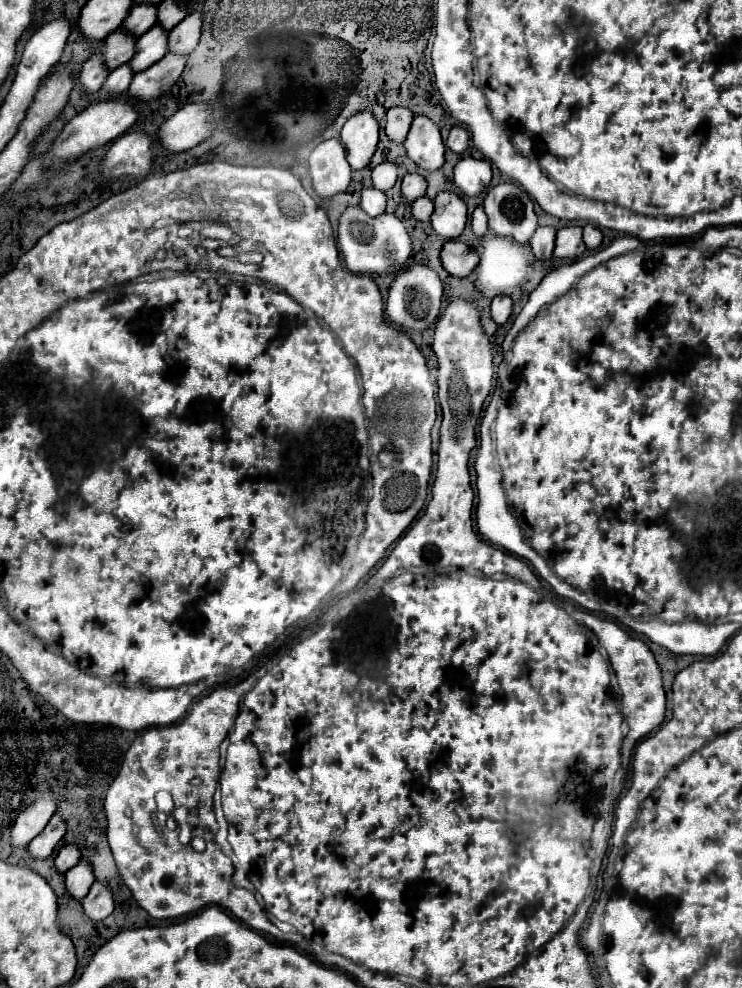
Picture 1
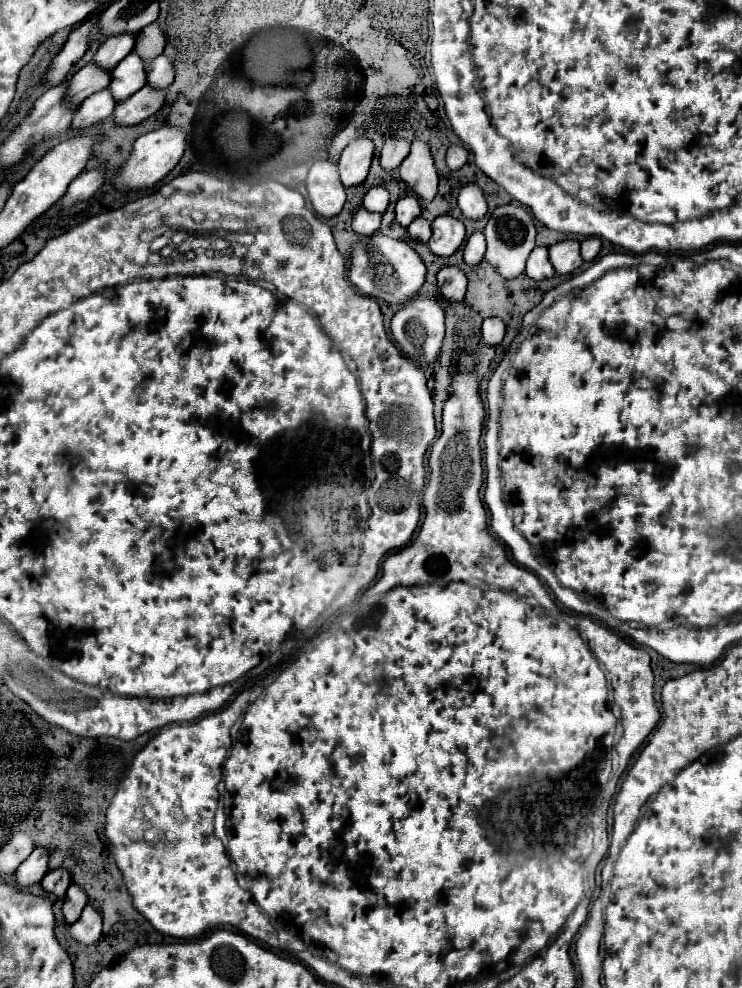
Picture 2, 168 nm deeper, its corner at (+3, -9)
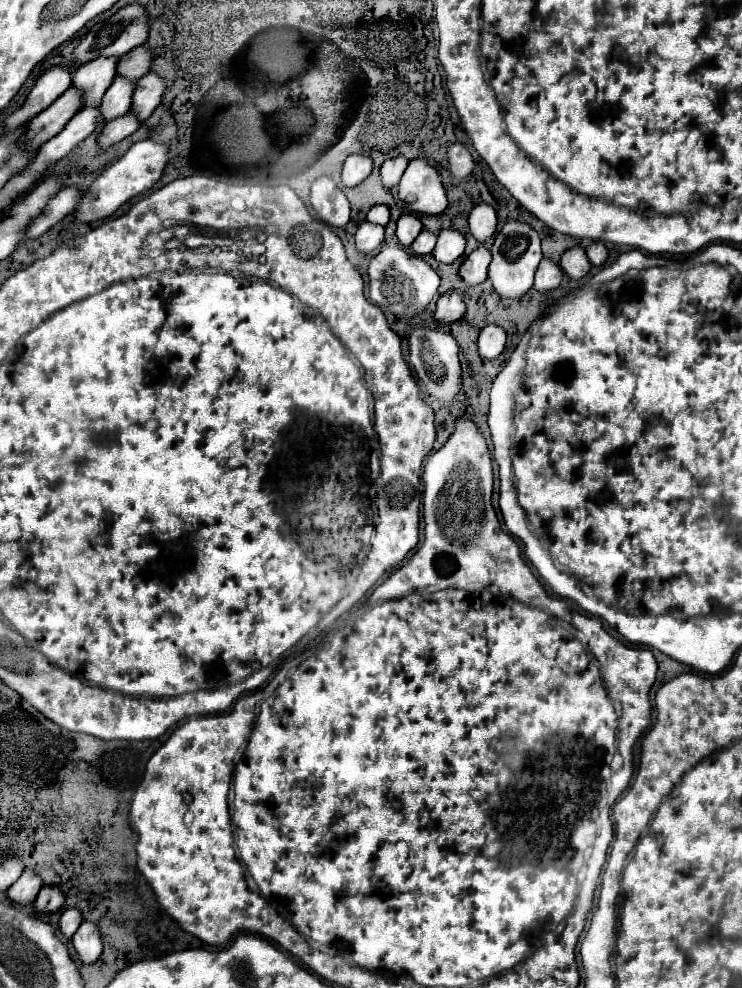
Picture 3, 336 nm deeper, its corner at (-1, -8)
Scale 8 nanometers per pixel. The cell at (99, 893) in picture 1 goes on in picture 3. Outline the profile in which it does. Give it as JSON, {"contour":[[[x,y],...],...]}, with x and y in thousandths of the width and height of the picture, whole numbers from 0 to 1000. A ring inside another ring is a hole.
{"contour":[[[112,933],[96,951],[112,976],[125,976],[136,968],[136,947],[125,933]]]}

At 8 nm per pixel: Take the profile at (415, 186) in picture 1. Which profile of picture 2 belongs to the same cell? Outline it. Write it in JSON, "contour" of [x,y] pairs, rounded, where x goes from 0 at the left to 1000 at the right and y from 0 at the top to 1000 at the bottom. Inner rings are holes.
{"contour":[[[549,197],[543,201],[535,203],[535,210],[532,210],[532,222],[540,230],[549,230],[554,228],[554,224],[559,220],[567,218],[567,210],[565,210],[565,203],[559,197]]]}

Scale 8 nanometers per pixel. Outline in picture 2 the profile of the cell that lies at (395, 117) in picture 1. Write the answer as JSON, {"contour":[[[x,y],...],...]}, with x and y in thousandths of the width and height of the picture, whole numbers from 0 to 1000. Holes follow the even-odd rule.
{"contour":[[[522,137],[519,147],[516,147],[513,155],[511,155],[513,169],[519,173],[535,171],[543,165],[543,161],[549,159],[549,155],[551,155],[551,147],[554,147],[554,143],[543,141],[538,137]]]}

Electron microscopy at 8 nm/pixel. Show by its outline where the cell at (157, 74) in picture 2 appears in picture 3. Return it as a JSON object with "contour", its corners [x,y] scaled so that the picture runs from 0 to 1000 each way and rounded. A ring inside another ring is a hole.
{"contour":[[[212,73],[195,75],[187,83],[182,83],[179,107],[177,111],[187,117],[187,121],[198,121],[204,113],[217,105],[217,97],[222,93],[222,81]]]}

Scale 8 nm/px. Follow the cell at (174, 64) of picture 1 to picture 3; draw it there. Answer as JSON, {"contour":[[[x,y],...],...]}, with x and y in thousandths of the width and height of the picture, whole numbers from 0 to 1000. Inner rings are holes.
{"contour":[[[171,113],[166,117],[158,117],[142,126],[139,136],[133,140],[133,146],[136,146],[136,150],[147,150],[155,144],[166,142],[168,138],[179,136],[185,130],[187,130],[187,121],[185,121],[182,113]]]}

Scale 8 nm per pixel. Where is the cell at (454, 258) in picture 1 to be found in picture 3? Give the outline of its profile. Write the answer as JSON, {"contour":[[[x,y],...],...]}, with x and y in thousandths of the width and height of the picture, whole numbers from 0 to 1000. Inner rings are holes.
{"contour":[[[605,294],[600,298],[594,298],[594,302],[589,304],[589,314],[586,314],[586,324],[594,328],[605,328],[619,324],[627,318],[627,304],[624,304],[624,296],[619,294]]]}

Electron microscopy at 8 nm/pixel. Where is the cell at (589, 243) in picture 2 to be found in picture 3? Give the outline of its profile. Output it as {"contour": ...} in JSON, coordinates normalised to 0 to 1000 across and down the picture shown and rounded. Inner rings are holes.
{"contour":[[[807,243],[807,245],[799,245],[799,247],[791,251],[791,259],[794,259],[796,267],[810,269],[810,267],[815,265],[815,261],[818,261],[818,251],[815,251],[815,247],[813,247],[810,243]]]}

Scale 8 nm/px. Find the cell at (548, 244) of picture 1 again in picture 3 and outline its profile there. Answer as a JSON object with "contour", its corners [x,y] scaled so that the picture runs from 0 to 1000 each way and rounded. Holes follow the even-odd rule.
{"contour":[[[732,261],[732,263],[726,265],[724,275],[721,275],[721,291],[724,291],[726,296],[745,294],[745,291],[751,291],[751,289],[753,289],[756,281],[759,281],[756,271],[753,271],[745,263]]]}

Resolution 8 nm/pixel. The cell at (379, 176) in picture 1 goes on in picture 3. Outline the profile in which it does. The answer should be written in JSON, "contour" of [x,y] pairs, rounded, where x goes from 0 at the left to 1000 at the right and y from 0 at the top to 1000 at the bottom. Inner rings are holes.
{"contour":[[[505,206],[497,217],[495,217],[495,223],[497,225],[505,225],[505,227],[513,227],[519,229],[524,225],[524,211],[519,206]]]}

